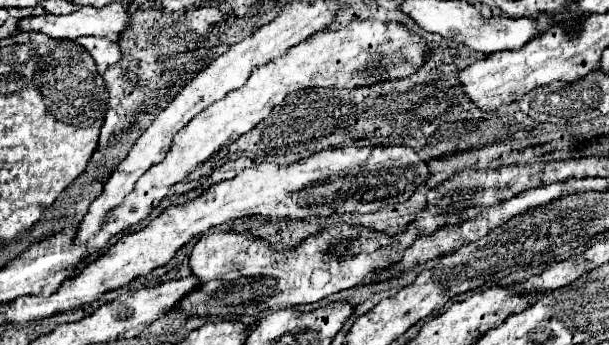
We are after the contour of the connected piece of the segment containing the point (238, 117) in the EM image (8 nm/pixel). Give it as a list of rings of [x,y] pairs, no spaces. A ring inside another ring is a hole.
[[[363,20],[363,22],[351,22],[349,26],[335,30],[335,32],[319,32],[313,34],[311,38],[307,38],[305,42],[293,46],[285,56],[259,66],[251,72],[249,80],[237,88],[235,92],[229,92],[223,100],[211,104],[209,108],[205,108],[199,116],[195,116],[185,128],[181,128],[171,144],[171,150],[167,152],[165,160],[151,166],[135,184],[135,190],[125,198],[125,202],[115,208],[109,216],[107,216],[107,232],[109,236],[119,234],[121,230],[125,230],[127,226],[133,226],[137,222],[141,222],[143,218],[147,218],[147,214],[169,194],[169,186],[181,182],[183,178],[187,178],[193,170],[197,170],[207,158],[211,158],[217,150],[221,150],[223,146],[231,144],[233,140],[237,140],[241,134],[249,132],[251,128],[255,128],[263,118],[269,116],[269,112],[279,106],[287,94],[301,90],[301,88],[309,88],[309,86],[337,86],[337,88],[355,88],[355,86],[369,86],[375,84],[379,80],[387,80],[387,78],[401,78],[401,76],[411,76],[415,70],[419,70],[423,66],[423,54],[425,54],[427,46],[423,42],[423,38],[419,38],[417,34],[413,34],[411,30],[407,30],[403,24],[399,22],[381,22],[381,20]]]

